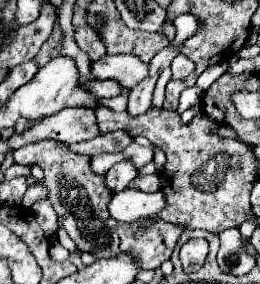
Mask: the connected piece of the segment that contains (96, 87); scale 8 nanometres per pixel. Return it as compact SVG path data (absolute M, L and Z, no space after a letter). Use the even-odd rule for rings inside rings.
M104 80L104 82L88 82L84 84L86 90L90 90L92 94L96 94L98 98L114 98L122 92L122 86L116 80Z

